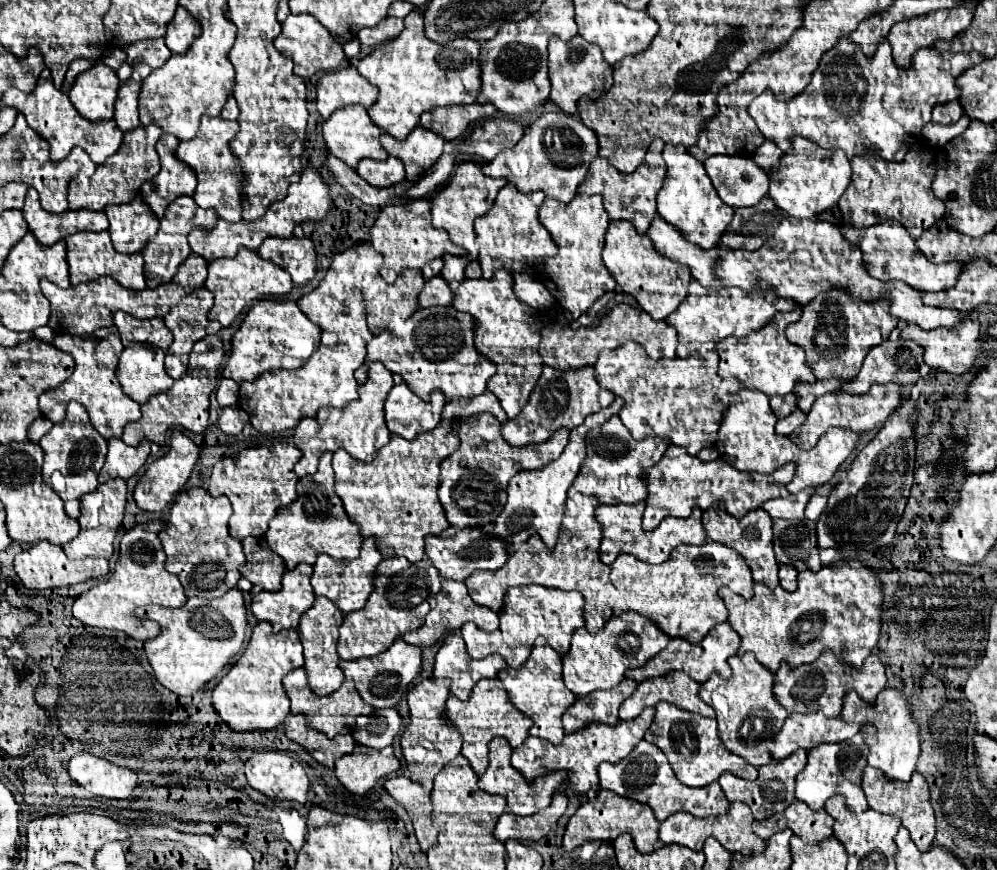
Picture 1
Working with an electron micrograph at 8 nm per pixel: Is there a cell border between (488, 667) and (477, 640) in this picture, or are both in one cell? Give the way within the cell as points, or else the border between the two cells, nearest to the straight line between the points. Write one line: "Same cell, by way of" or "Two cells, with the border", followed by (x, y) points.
Two cells, with the border (459, 631), (466, 644), (466, 651), (471, 658), (482, 660), (491, 654), (501, 655), (502, 659), (506, 660), (508, 667)

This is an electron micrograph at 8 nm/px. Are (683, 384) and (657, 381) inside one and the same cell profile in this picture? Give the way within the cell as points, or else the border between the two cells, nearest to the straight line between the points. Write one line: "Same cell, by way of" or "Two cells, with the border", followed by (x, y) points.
Same cell, by way of (671, 378)

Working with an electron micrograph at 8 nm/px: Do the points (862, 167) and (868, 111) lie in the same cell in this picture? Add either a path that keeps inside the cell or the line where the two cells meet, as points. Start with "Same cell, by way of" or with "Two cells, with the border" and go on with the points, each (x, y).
Two cells, with the border (851, 158), (858, 155), (866, 155), (872, 157), (879, 157), (888, 160), (889, 162), (900, 162), (905, 159)

